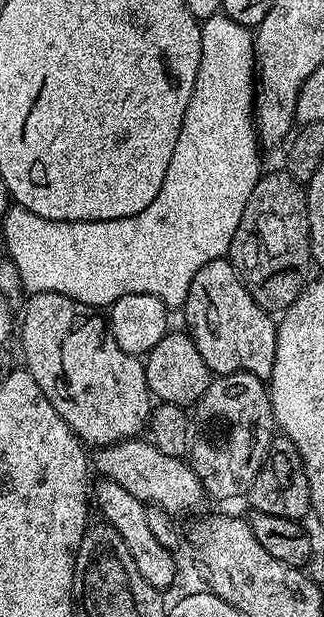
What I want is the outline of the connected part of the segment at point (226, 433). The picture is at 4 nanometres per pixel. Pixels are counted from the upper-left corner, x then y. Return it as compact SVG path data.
M222 373L214 376L207 391L197 401L195 412L195 436L188 447L187 460L193 466L201 486L210 498L244 498L255 483L255 475L259 475L259 467L263 467L263 459L275 436L273 408L269 402L266 382L250 373Z

